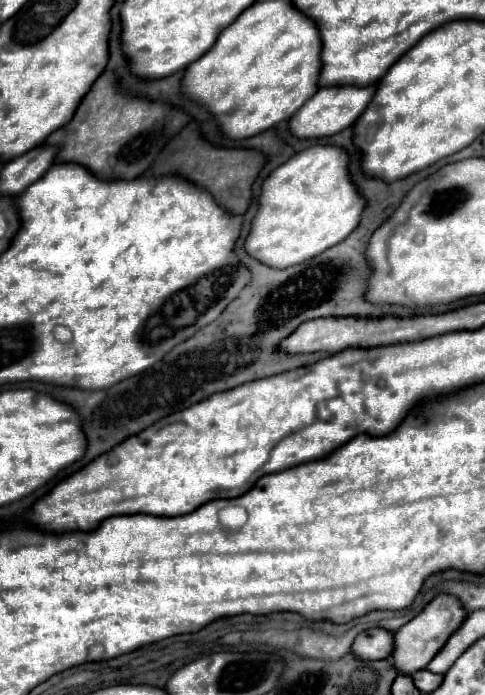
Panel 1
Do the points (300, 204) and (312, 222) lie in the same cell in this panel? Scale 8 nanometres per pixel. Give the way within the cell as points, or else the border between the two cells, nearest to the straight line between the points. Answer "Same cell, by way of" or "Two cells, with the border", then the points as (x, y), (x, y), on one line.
Same cell, by way of (308, 212)

